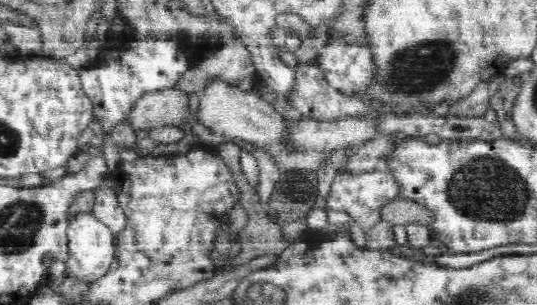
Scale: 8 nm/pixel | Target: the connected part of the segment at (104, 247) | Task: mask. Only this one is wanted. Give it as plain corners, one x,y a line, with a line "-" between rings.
78,214
69,222
67,246
69,249
66,261
68,277
79,282
92,283
110,272
110,265
116,259
116,234
94,214

